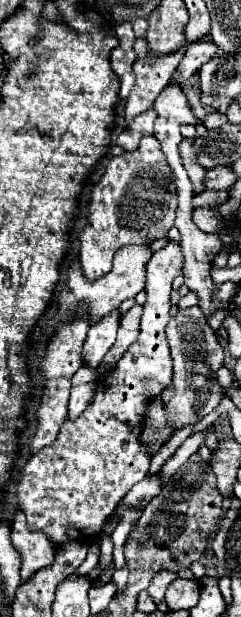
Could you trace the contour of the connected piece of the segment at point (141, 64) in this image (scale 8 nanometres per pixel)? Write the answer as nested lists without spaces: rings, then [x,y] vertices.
[[[183,50],[177,54],[169,54],[165,58],[139,58],[133,64],[135,86],[125,104],[125,122],[131,124],[137,114],[153,108],[157,94],[171,82],[171,76],[181,60]]]

